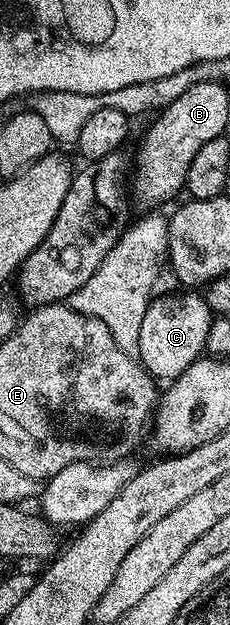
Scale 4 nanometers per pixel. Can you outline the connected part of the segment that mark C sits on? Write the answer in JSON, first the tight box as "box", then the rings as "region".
{"box":[137,291,214,381],"region":[[[196,291],[178,292],[182,293],[151,298],[140,323],[137,358],[150,375],[160,381],[174,380],[203,356],[214,318],[203,294]]]}

